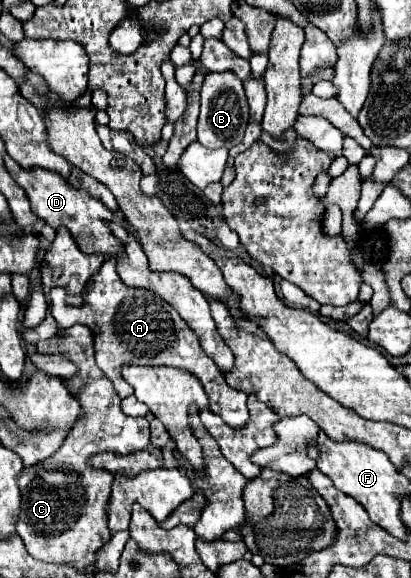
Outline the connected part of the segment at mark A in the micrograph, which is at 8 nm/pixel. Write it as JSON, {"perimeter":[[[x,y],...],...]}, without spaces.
{"perimeter":[[[109,257],[101,271],[93,275],[93,279],[87,285],[85,305],[83,307],[67,307],[65,295],[61,289],[51,289],[51,315],[57,321],[59,327],[67,329],[75,323],[87,325],[89,329],[101,329],[101,333],[95,337],[95,359],[99,369],[111,379],[115,391],[121,395],[121,399],[129,397],[129,383],[119,375],[119,369],[123,365],[167,365],[191,371],[199,377],[207,397],[209,397],[209,409],[217,413],[227,425],[231,427],[243,427],[249,419],[247,413],[247,395],[243,391],[235,391],[225,383],[225,377],[221,369],[215,365],[215,361],[203,353],[197,335],[187,327],[187,323],[163,301],[159,295],[147,291],[147,289],[135,289],[127,287],[121,277],[117,275],[117,261],[115,257]]]}

